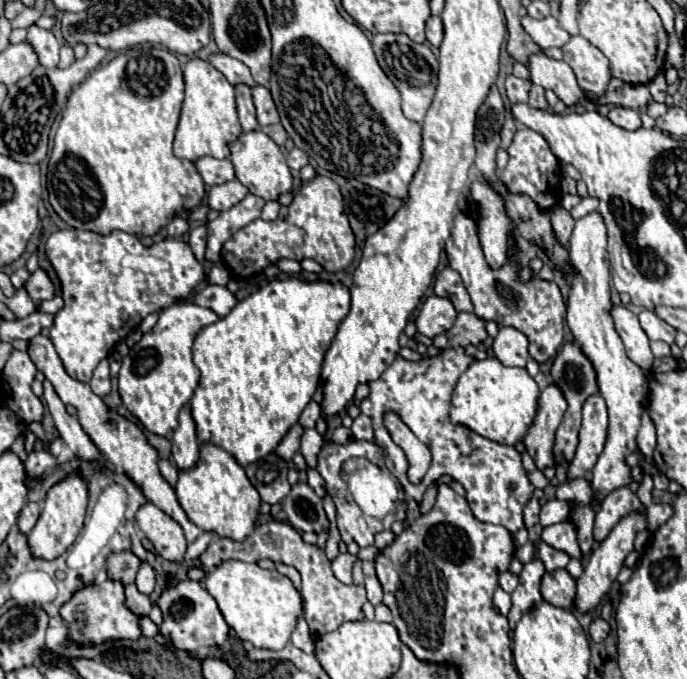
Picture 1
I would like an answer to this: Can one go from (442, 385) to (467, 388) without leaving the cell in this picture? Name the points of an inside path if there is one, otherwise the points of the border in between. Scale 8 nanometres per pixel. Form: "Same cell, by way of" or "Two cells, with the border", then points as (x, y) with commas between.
Two cells, with the border (475, 360), (458, 379), (451, 396), (449, 416), (450, 421), (454, 425), (468, 427), (474, 433), (489, 439)

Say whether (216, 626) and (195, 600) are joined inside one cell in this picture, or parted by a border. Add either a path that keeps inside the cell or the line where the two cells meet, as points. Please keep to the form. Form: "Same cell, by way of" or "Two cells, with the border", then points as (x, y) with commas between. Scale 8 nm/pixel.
Same cell, by way of (210, 609)

